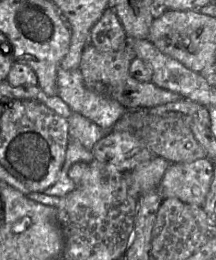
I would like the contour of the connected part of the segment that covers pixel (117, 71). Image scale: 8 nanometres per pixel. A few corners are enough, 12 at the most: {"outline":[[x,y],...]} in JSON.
{"outline":[[89,43],[78,69],[87,88],[127,110],[183,98],[129,72],[128,44],[101,52]]}

